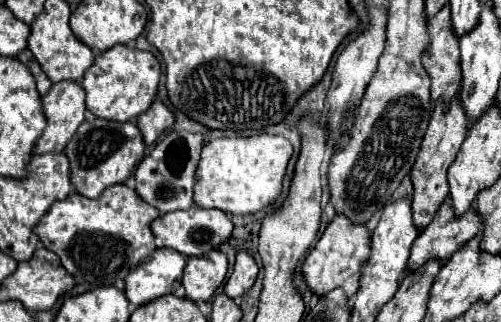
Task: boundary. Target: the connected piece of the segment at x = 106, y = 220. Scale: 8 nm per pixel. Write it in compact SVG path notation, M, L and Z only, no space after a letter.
M115 184L99 198L85 198L75 192L55 202L37 224L35 234L39 234L47 250L61 258L63 268L75 276L77 286L71 290L71 296L75 296L93 288L103 288L95 284L113 286L117 280L123 280L131 268L147 260L157 250L151 222L159 216L161 212L141 200L133 188Z

